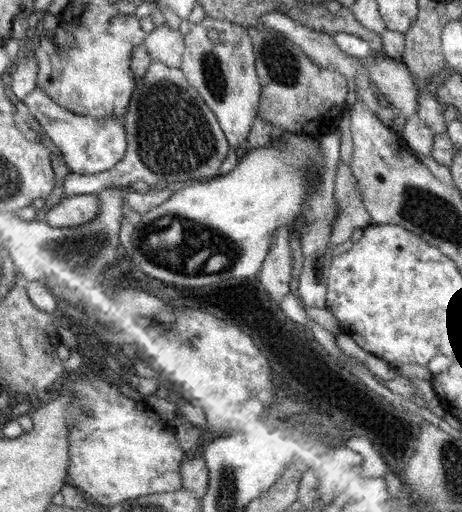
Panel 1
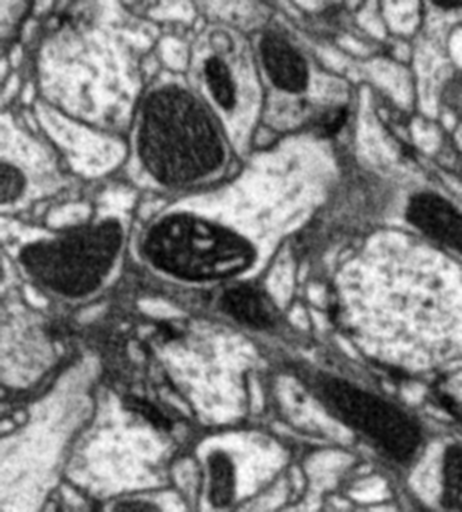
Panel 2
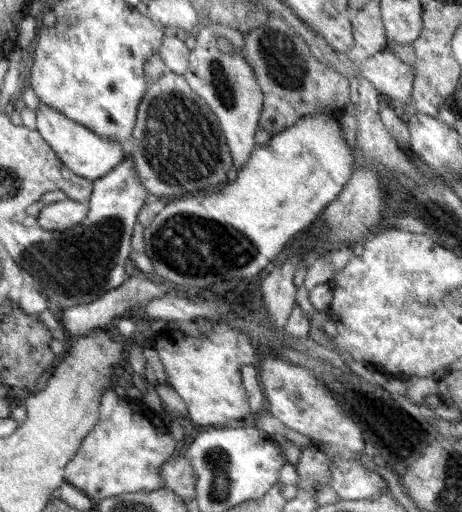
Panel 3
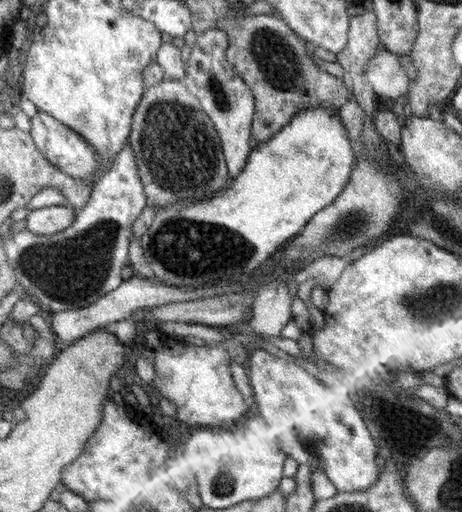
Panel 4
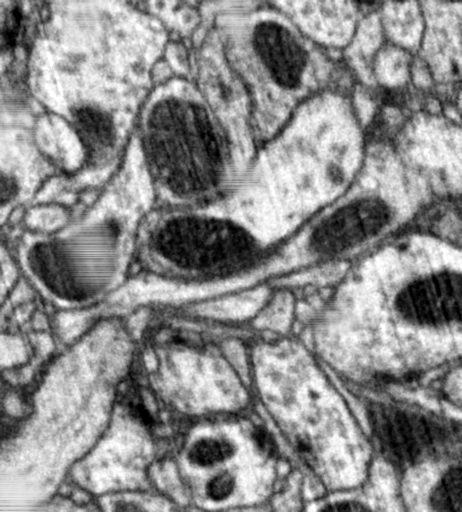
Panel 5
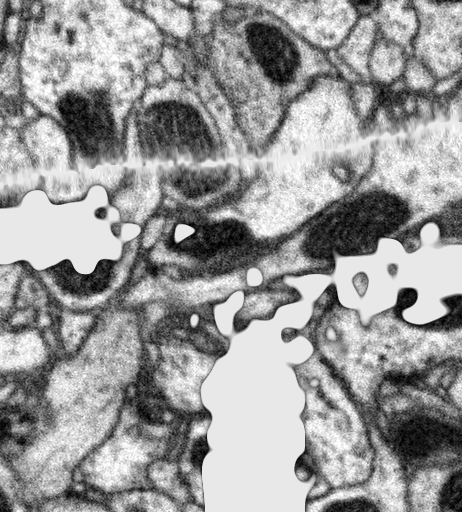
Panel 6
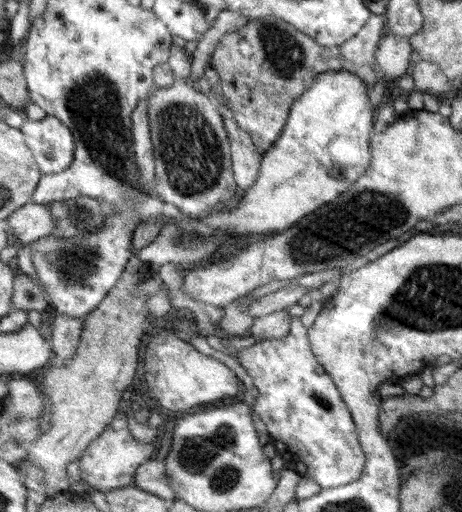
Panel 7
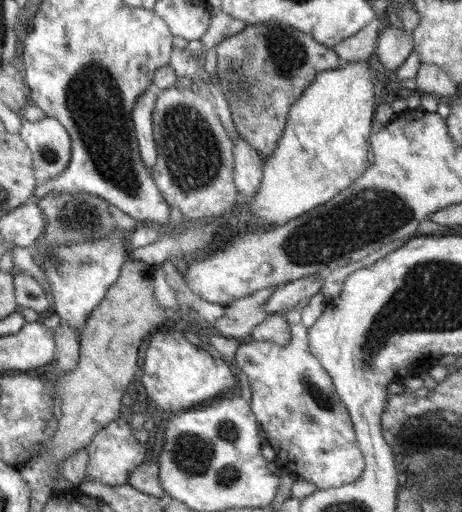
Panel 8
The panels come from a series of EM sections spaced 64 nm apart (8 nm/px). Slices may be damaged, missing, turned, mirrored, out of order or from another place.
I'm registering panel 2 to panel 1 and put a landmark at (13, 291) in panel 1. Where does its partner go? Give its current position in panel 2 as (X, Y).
(9, 287)

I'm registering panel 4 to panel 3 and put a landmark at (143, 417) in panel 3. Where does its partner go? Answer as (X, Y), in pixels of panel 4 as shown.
(138, 421)

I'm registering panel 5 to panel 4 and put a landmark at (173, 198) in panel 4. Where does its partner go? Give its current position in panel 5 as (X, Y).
(178, 194)

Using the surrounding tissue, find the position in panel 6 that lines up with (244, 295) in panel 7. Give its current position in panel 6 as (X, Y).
(250, 294)

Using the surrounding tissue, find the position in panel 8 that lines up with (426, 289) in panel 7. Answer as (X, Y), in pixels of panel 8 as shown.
(426, 289)

